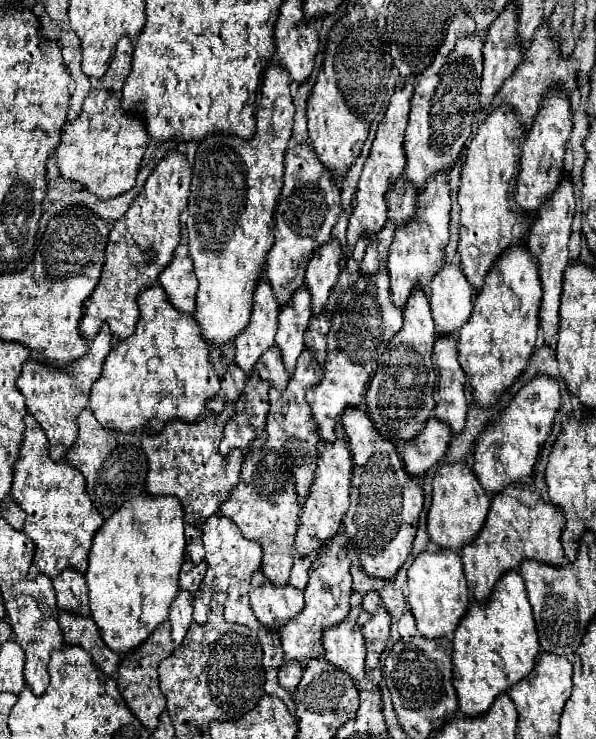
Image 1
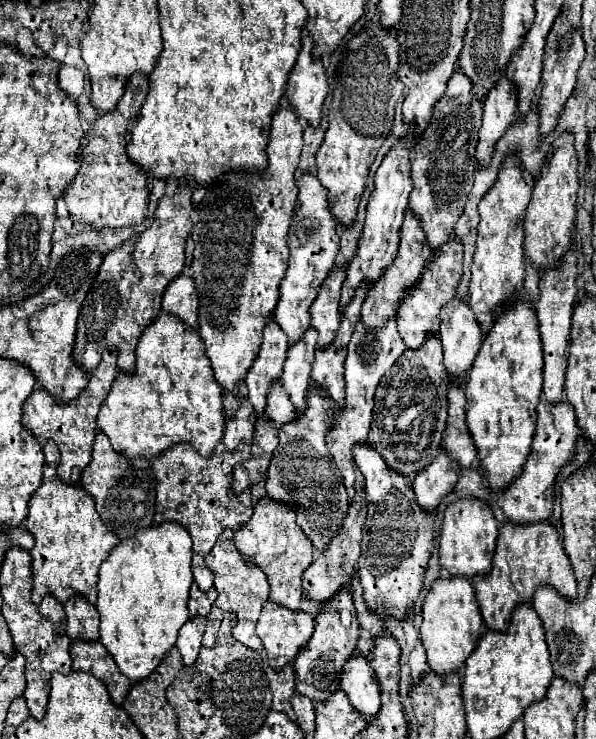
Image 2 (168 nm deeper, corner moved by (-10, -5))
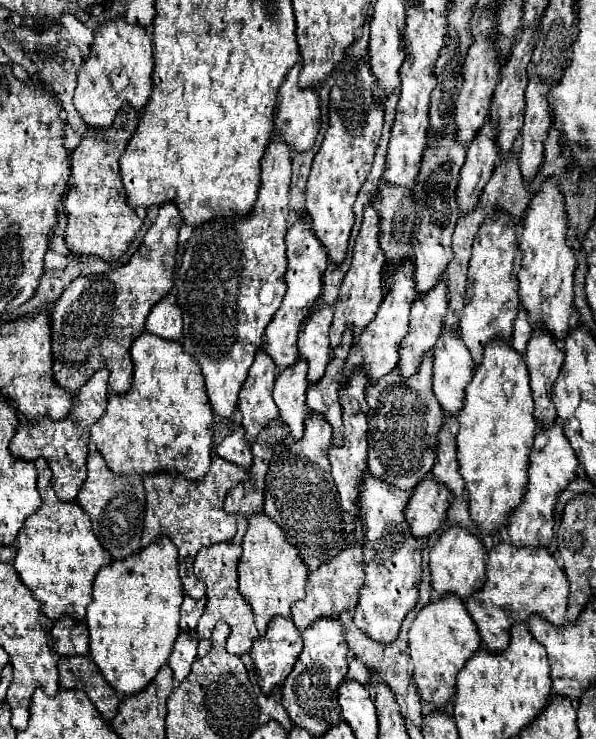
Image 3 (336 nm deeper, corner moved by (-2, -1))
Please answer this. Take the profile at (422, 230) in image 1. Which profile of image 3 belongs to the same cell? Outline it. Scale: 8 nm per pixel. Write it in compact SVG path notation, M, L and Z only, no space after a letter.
M440 280L432 290L424 292L414 300L410 312L410 330L408 336L398 346L400 352L400 370L402 376L412 376L422 362L422 354L434 348L438 334L444 326L448 304L448 286Z

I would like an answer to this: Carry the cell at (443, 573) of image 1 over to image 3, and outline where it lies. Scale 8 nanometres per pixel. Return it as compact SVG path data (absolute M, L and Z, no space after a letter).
M444 594L438 600L426 604L418 612L408 632L408 652L414 664L412 678L418 684L418 692L422 700L432 702L430 706L434 706L426 710L436 710L446 706L446 702L454 694L458 670L466 664L468 658L474 656L478 648L480 648L478 628L458 596Z

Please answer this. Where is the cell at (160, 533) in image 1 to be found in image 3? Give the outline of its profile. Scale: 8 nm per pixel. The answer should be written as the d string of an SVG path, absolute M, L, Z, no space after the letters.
M166 536L98 570L92 602L86 610L90 656L118 694L140 692L150 684L160 666L168 662L180 632L178 620L182 600L184 590L178 574L178 548L172 540L166 540Z

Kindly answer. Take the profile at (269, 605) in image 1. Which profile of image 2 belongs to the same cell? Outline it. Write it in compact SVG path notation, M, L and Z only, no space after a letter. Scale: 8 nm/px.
M266 602L256 624L256 634L262 640L268 664L272 670L282 670L300 648L306 646L314 632L314 618L304 612L292 612L280 608L274 602Z

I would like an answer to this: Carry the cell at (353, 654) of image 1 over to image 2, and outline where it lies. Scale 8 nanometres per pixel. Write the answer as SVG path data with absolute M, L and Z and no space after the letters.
M354 656L344 664L340 688L346 692L350 704L362 714L366 722L374 720L380 710L380 688L370 662L362 656Z

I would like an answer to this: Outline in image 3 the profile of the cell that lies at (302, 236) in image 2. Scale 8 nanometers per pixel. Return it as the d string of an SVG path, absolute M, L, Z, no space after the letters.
M306 216L296 218L294 224L288 226L284 240L286 240L286 258L288 258L288 268L286 268L284 280L286 280L288 290L286 290L284 300L282 300L280 308L276 310L274 318L266 326L266 338L264 338L266 352L276 362L276 368L278 368L276 372L282 372L286 366L290 366L298 360L296 338L298 338L300 326L304 324L304 320L310 316L310 312L316 306L316 300L322 292L322 274L328 266L326 248L322 248L322 242L318 240L318 236L314 236L314 230L310 228L310 220Z

